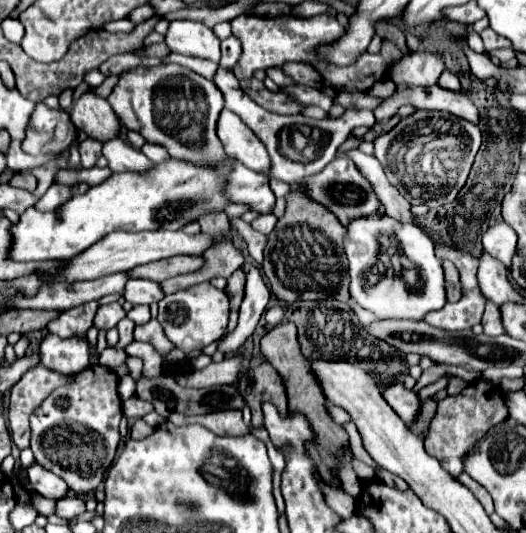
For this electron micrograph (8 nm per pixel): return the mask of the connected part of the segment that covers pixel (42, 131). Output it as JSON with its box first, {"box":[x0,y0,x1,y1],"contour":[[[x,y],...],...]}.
{"box":[22,103,76,155],"contour":[[[38,103],[36,111],[30,117],[22,149],[28,155],[54,155],[68,149],[74,141],[76,127],[72,125],[70,115]]]}

